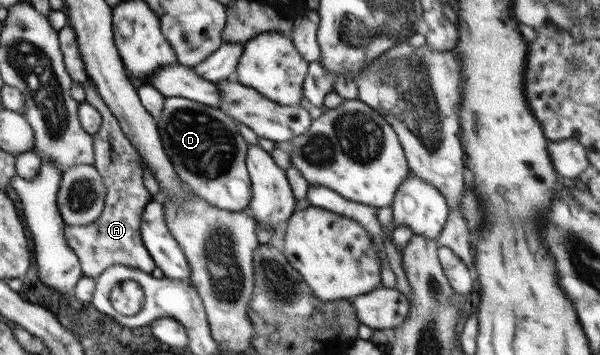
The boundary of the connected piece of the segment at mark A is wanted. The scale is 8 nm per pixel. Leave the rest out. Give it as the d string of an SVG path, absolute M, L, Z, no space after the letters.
M68 23L59 31L59 44L67 72L74 82L84 86L85 102L92 105L103 120L100 131L93 136L93 165L107 189L104 209L96 221L88 225L65 225L66 245L78 256L83 275L88 277L96 279L104 269L116 264L127 265L151 274L157 265L143 245L140 226L144 208L154 197L144 186L140 155L124 136L116 117L104 104L94 85L89 84L90 78L79 52L75 31Z

